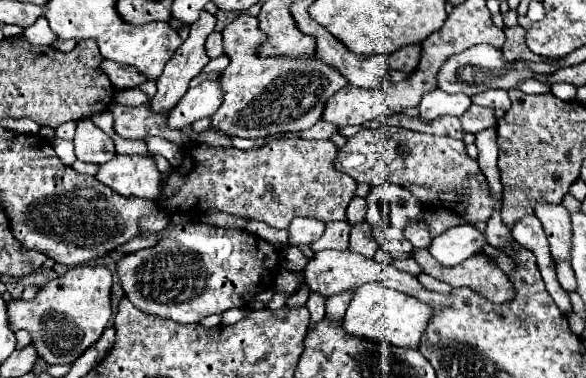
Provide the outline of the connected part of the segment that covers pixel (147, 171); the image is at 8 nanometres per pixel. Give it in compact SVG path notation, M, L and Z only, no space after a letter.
M116 155L112 161L100 165L100 171L96 175L96 179L104 185L108 185L110 189L114 189L120 195L134 195L134 197L156 197L158 189L160 189L160 171L156 169L156 163L152 157L148 155Z

